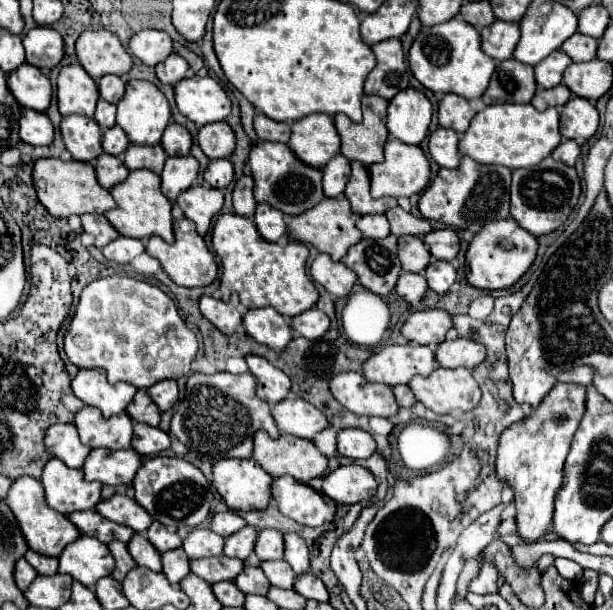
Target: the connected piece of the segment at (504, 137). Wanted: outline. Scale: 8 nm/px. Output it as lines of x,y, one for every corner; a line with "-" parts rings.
497,104
473,116
469,130
459,140
459,154
471,156
481,164
501,164
515,170
537,166
559,142
559,114
555,108
537,112
531,104

